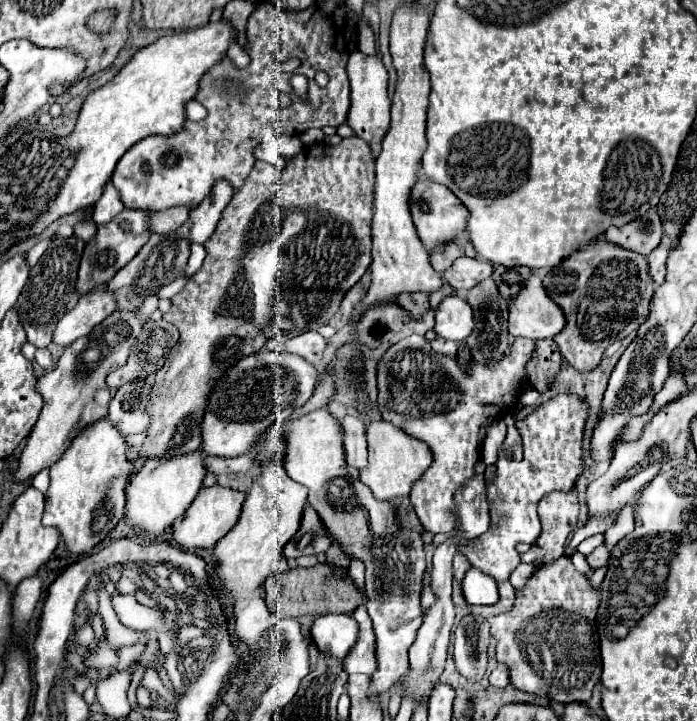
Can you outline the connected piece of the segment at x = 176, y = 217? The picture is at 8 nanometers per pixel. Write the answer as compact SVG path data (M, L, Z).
M172 207L166 211L158 211L158 213L150 213L150 229L154 233L174 233L178 231L190 217L190 209L188 207Z

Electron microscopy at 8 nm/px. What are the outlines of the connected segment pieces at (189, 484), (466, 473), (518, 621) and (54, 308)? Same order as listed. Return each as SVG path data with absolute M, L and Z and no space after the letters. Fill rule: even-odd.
M192 451L176 457L150 457L144 461L142 469L132 477L130 485L126 487L126 519L138 535L144 537L158 537L170 527L184 511L186 505L194 501L198 495L202 481L206 477L204 467L204 453Z
M410 335L402 341L398 341L394 347L390 347L390 351L386 351L384 359L378 363L378 407L382 417L400 427L402 431L406 431L412 437L418 437L420 441L428 443L428 447L434 453L434 463L430 467L430 471L426 471L426 475L414 485L414 491L410 493L410 501L416 509L416 515L422 523L422 527L430 533L450 533L456 529L456 511L454 511L454 495L460 487L464 487L470 479L474 479L474 467L480 461L480 449L486 437L488 427L506 411L512 409L516 405L516 399L522 395L522 389L530 389L530 381L528 381L528 371L526 365L532 359L536 349L536 341L532 339L524 339L518 337L508 355L502 355L502 359L494 365L480 365L474 359L470 361L468 369L462 369L458 363L458 357L448 357L442 353L436 353L430 343L422 337L422 335ZM446 383L450 385L458 385L462 387L462 403L458 403L458 407L450 405L448 389Z
M562 555L554 565L550 567L538 567L532 577L528 579L526 587L516 591L516 601L514 601L514 609L510 613L504 613L504 615L496 615L496 617L490 617L490 631L494 635L494 639L498 641L496 645L496 659L500 663L506 663L512 671L510 671L510 677L512 677L512 685L520 691L530 691L530 693L536 693L540 697L546 697L550 701L558 701L558 703L586 703L592 695L592 689L600 683L600 669L602 669L602 657L600 657L600 639L598 639L598 633L596 633L596 613L598 613L598 605L600 605L600 589L594 587L590 583L590 579L582 573L578 573L570 561L570 555Z
M76 237L58 239L46 249L40 261L30 269L30 279L18 297L16 311L20 315L20 323L28 335L28 341L36 347L48 347L52 343L54 327L58 319L62 319L62 315L68 311L70 297L76 289L76 275L78 275L78 265L82 259L84 245L86 243Z

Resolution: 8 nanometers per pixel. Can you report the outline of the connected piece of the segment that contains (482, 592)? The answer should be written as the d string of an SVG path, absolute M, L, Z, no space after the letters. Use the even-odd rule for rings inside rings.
M470 569L462 581L464 597L470 605L494 605L500 599L498 583L492 575L486 575L478 569Z

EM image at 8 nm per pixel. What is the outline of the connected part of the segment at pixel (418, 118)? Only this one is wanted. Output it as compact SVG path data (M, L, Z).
M398 7L390 27L390 55L398 73L396 93L392 97L392 125L382 139L380 155L376 157L376 183L372 207L372 283L364 297L368 303L386 301L400 293L440 289L442 275L430 265L430 255L418 239L410 215L410 193L422 181L422 155L426 151L426 109L430 95L430 79L424 69L424 43L428 35L430 13L424 7Z

